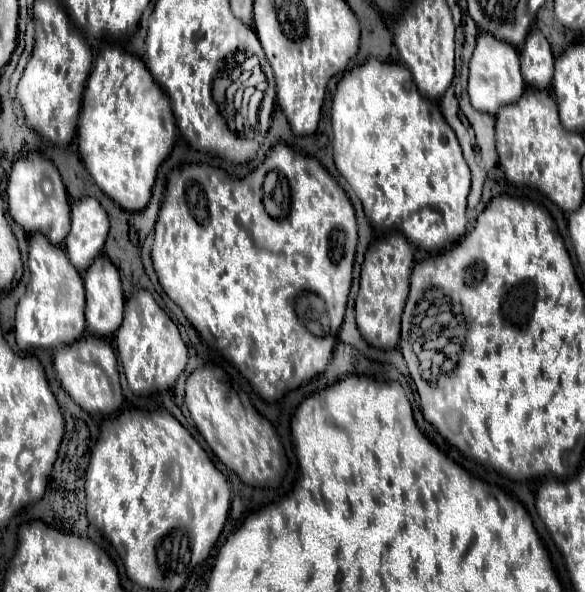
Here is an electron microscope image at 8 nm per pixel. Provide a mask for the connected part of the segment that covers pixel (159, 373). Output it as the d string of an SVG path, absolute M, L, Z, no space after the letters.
M145 290L125 304L125 318L115 334L115 342L127 384L137 396L171 388L187 366L187 346L183 344L177 326Z

